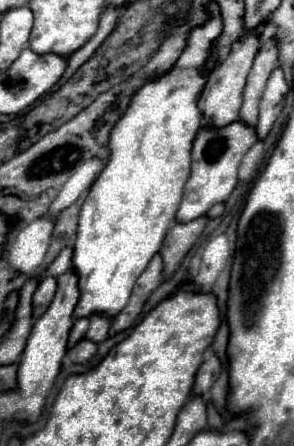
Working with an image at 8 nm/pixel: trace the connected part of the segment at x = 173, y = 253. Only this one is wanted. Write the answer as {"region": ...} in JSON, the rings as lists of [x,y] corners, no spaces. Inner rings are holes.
{"region":[[[202,215],[194,221],[176,223],[174,227],[168,229],[162,249],[160,249],[160,255],[164,259],[164,279],[168,279],[176,271],[176,267],[180,265],[184,255],[190,251],[190,247],[196,243],[200,233],[204,231],[206,221],[208,221],[208,217]]]}

